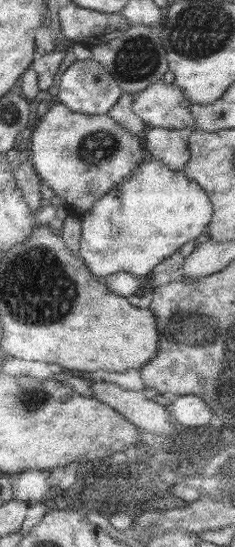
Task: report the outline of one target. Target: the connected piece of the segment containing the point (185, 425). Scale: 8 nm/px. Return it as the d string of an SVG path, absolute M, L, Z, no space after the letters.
M197 395L177 396L170 408L171 417L176 420L182 432L189 429L197 431L197 427L205 427L213 421L211 407Z

